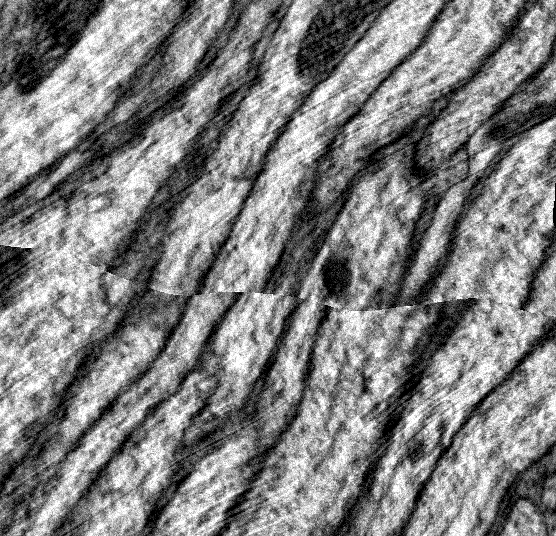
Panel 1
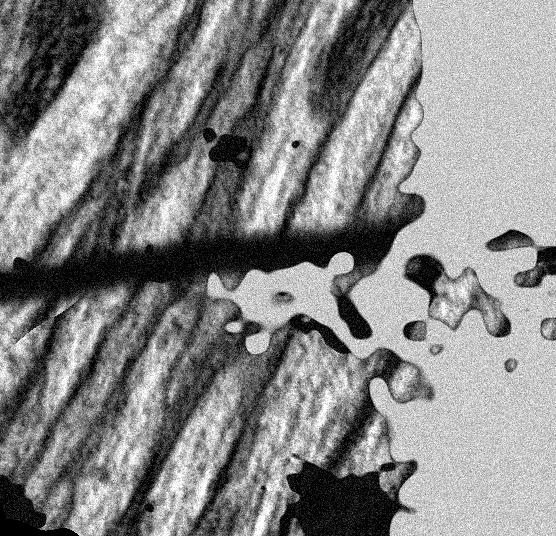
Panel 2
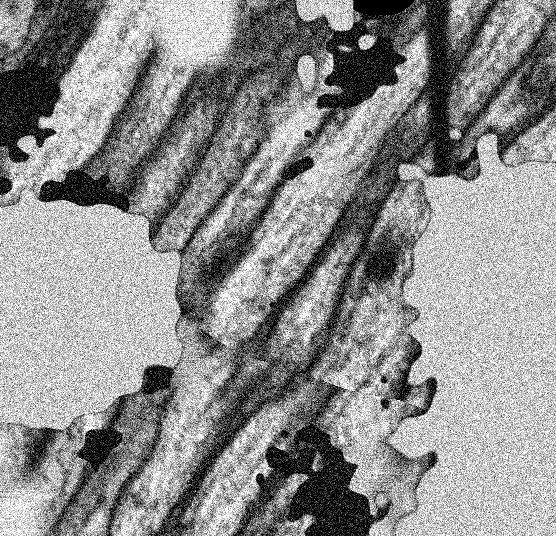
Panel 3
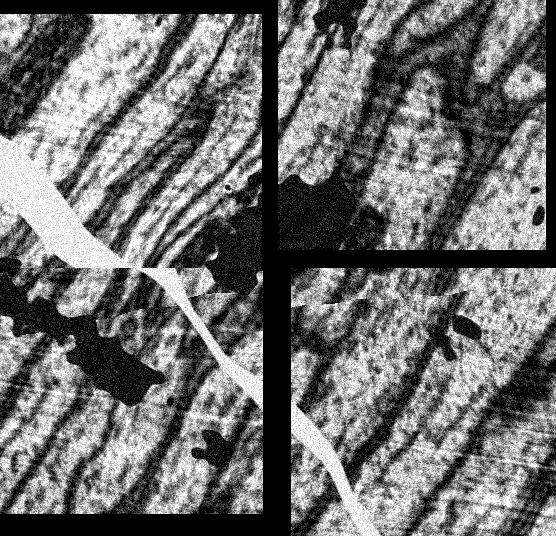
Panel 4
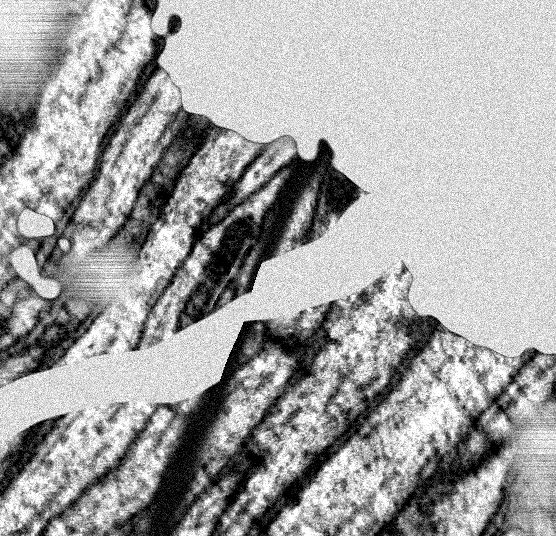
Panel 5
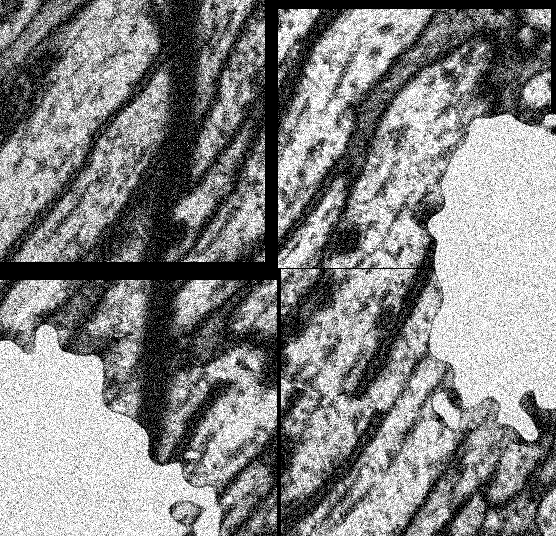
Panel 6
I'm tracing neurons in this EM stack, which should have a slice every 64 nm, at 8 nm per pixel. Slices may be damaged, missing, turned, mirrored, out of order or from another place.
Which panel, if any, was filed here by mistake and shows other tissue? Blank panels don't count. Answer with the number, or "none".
none

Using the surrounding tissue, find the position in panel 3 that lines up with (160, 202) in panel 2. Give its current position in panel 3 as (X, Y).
(170, 149)

